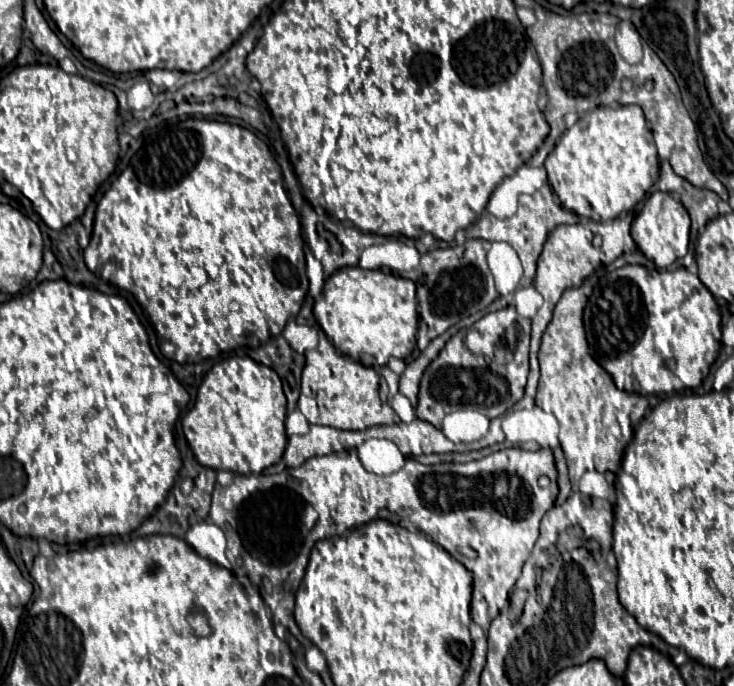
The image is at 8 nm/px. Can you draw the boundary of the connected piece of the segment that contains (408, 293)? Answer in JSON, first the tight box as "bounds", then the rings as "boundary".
{"bounds":[314,266,418,366],"boundary":[[[358,266],[340,268],[334,272],[322,290],[322,298],[314,304],[314,318],[330,338],[330,342],[346,356],[364,366],[386,366],[390,358],[408,358],[416,346],[418,330],[418,300],[414,302],[416,286],[412,280],[396,278],[394,274],[384,274],[382,270],[364,270]]]}

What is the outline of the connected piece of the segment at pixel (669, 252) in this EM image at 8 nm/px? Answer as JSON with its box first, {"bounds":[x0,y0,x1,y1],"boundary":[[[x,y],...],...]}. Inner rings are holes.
{"bounds":[632,192,690,268],"boundary":[[[654,192],[644,208],[640,210],[640,214],[636,216],[636,220],[632,222],[632,238],[638,244],[638,248],[642,250],[642,254],[652,260],[656,266],[666,268],[670,266],[674,260],[686,256],[688,252],[688,234],[690,234],[690,216],[684,208],[684,204],[668,194],[668,192]]]}

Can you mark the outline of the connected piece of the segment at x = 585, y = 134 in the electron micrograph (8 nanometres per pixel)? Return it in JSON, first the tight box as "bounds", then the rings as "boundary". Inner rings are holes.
{"bounds":[544,106,658,222],"boundary":[[[602,106],[588,112],[560,136],[544,166],[562,208],[594,222],[632,210],[658,178],[658,154],[640,106]]]}

